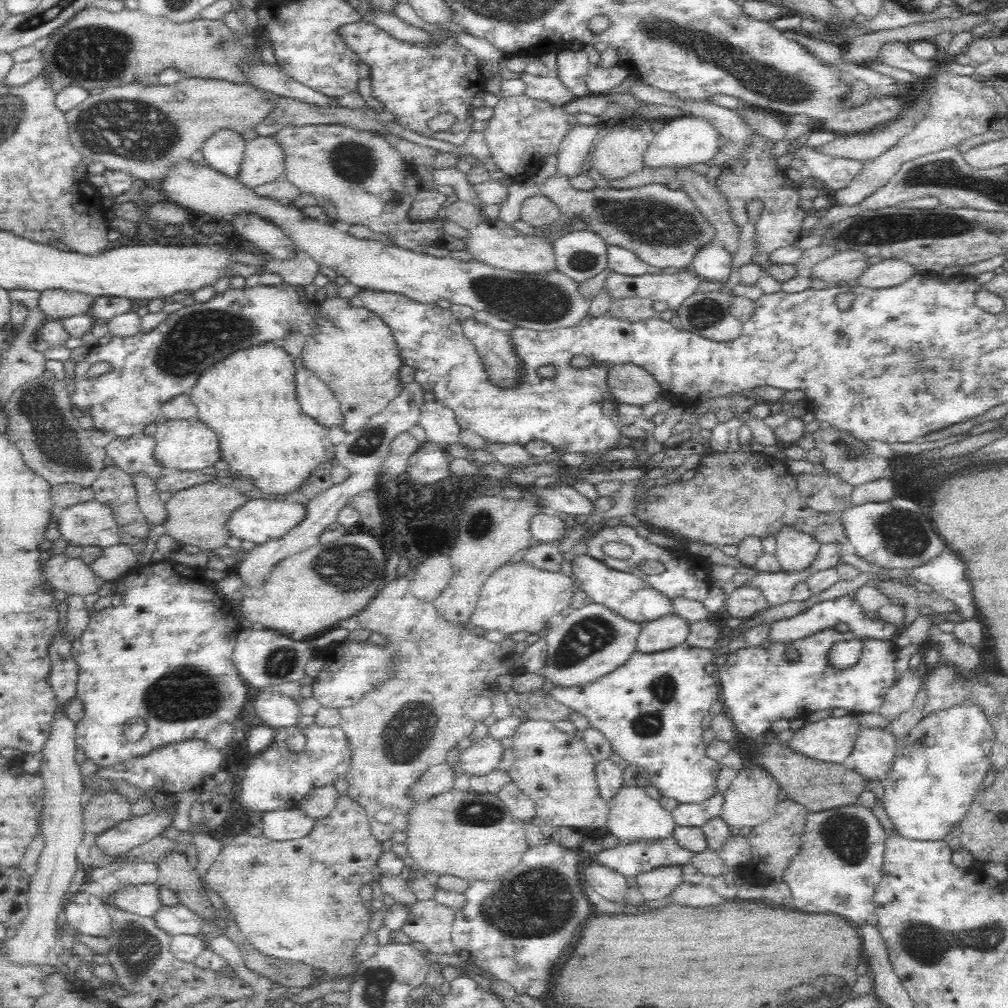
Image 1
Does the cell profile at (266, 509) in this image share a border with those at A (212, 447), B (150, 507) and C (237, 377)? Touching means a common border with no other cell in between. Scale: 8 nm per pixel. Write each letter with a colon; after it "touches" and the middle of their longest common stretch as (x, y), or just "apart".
A: apart
B: apart
C: touches (275, 497)

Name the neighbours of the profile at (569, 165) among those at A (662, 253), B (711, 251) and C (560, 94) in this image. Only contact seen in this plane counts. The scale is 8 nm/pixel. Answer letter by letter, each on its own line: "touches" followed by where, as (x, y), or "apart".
A: touches (562, 174)
B: apart
C: apart

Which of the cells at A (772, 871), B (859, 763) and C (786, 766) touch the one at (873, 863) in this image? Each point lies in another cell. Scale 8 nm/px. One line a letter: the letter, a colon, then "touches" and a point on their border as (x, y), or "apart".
A: touches (799, 849)
B: apart
C: touches (831, 809)

